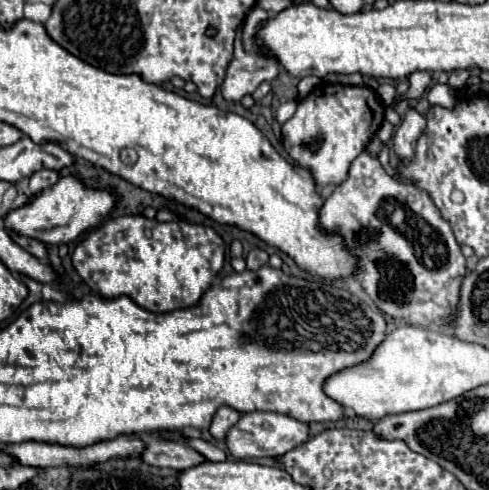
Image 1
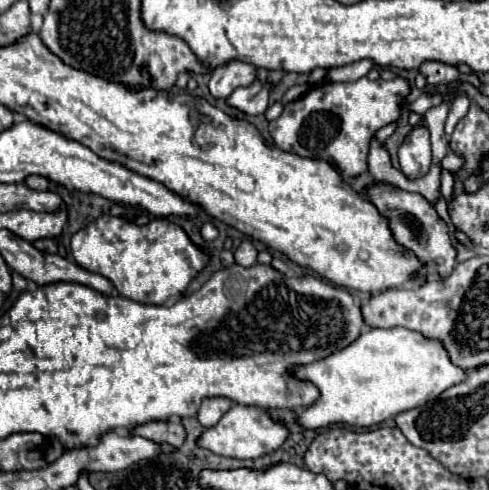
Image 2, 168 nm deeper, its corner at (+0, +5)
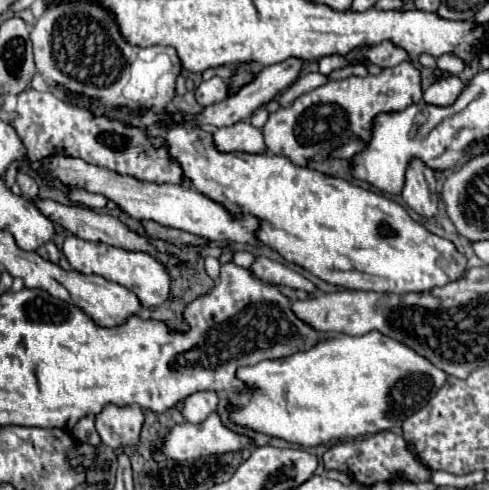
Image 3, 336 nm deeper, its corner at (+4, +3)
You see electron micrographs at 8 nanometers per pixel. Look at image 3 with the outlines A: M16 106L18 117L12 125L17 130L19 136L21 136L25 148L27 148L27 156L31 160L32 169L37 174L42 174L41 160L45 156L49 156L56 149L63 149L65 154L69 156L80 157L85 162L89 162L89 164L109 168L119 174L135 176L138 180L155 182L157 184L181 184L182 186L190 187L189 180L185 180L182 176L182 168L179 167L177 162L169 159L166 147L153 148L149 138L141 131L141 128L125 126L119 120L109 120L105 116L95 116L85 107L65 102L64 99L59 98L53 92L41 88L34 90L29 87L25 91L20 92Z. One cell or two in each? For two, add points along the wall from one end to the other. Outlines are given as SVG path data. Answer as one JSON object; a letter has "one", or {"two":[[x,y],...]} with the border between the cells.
{"A":"one"}

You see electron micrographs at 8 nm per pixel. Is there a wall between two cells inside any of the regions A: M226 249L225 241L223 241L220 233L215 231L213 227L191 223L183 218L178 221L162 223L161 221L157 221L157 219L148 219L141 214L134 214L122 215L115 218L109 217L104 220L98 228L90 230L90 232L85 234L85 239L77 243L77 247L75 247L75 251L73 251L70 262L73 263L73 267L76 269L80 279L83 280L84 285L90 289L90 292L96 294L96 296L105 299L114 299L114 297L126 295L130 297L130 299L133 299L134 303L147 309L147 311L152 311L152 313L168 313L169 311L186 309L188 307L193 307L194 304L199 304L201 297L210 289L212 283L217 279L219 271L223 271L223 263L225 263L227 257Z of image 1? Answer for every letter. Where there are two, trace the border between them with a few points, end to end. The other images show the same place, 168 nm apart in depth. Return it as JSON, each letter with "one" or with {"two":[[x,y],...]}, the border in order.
{"A":"one"}

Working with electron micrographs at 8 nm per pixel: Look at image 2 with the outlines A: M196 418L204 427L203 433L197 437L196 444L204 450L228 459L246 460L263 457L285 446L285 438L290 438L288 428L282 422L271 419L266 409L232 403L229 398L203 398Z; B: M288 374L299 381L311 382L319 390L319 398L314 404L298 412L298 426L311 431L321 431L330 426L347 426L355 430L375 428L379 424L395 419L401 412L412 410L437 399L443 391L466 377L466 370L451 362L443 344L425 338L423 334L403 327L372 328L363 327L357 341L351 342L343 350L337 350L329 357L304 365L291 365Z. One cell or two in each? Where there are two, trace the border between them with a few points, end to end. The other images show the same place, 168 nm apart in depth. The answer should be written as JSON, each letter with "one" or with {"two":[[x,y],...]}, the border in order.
{"A":{"two":[[232,403],[213,425],[204,428]]},"B":"one"}

